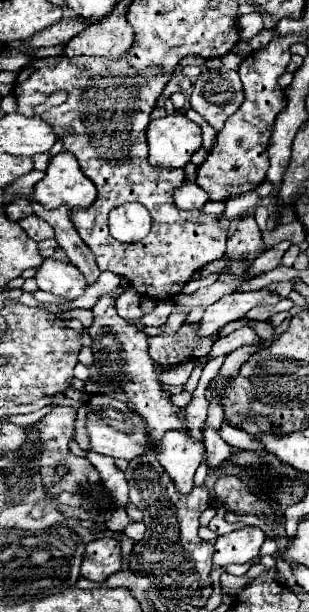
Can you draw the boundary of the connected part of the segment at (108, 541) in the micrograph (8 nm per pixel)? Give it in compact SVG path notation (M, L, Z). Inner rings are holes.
M100 538L86 544L82 558L82 576L94 582L104 582L122 568L122 546L114 538Z

